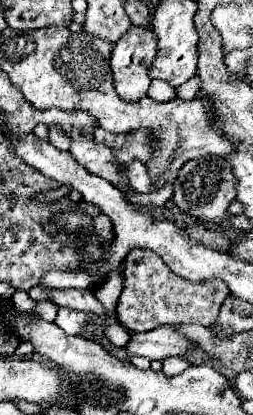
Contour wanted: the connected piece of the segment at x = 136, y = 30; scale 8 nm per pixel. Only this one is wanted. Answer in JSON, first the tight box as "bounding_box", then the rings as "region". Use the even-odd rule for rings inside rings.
{"bounding_box":[110,27,156,103],"region":[[[130,27],[114,45],[110,67],[114,87],[122,101],[134,103],[148,93],[148,67],[156,55],[156,39],[146,27]]]}

